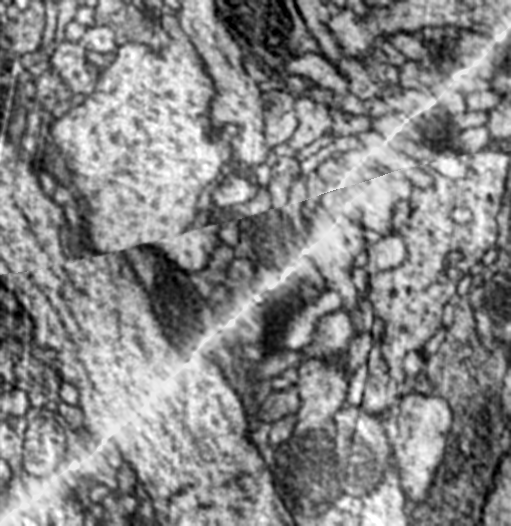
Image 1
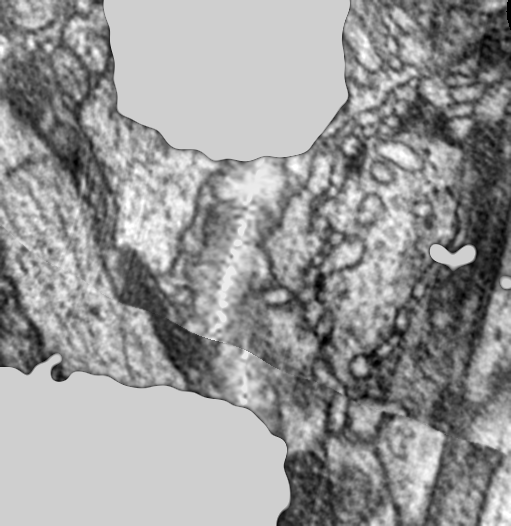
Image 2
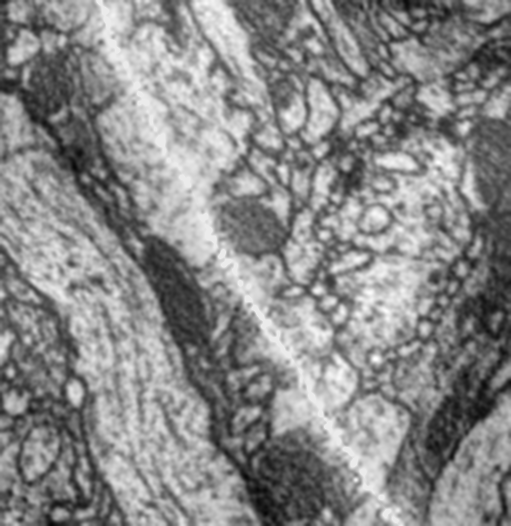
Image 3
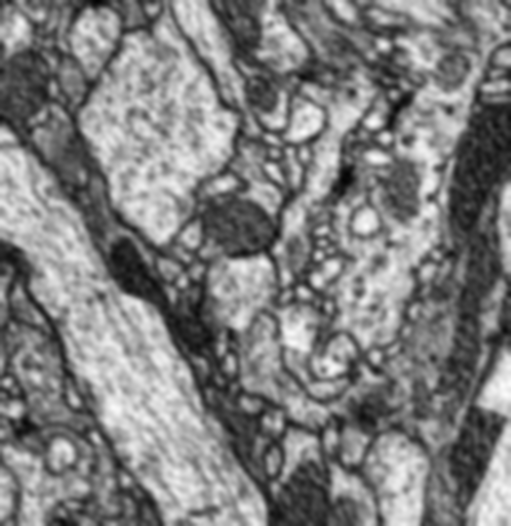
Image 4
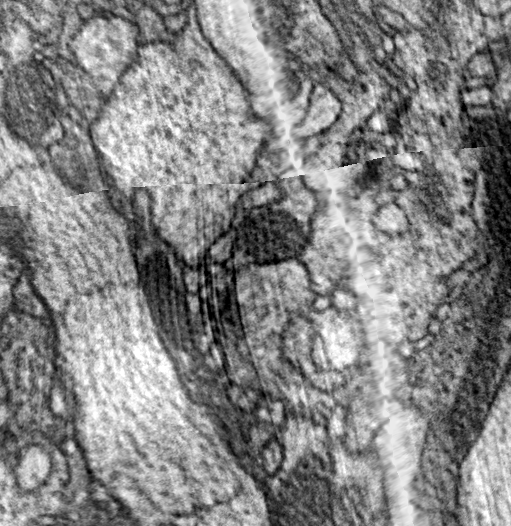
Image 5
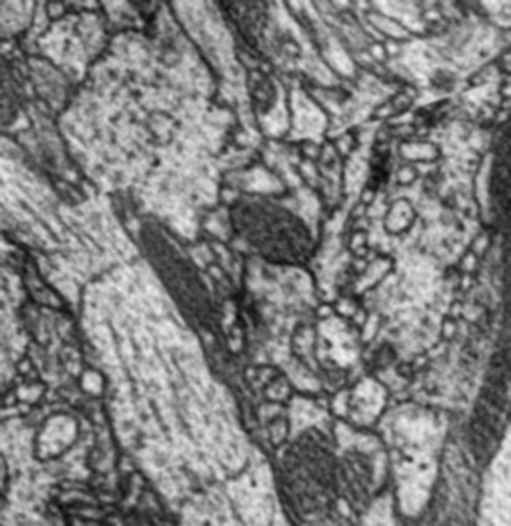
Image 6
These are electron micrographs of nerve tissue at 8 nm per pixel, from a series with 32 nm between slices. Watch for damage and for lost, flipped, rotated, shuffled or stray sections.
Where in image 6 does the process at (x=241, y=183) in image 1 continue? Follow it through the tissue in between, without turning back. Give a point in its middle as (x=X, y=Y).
(x=261, y=182)

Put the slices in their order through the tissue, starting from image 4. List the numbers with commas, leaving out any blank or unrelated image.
4, 5, 6, 3, 2, 1

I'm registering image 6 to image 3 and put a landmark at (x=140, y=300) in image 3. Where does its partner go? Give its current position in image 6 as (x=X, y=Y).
(x=144, y=283)

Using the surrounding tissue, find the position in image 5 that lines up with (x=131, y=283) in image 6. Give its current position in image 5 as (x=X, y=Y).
(x=119, y=302)

